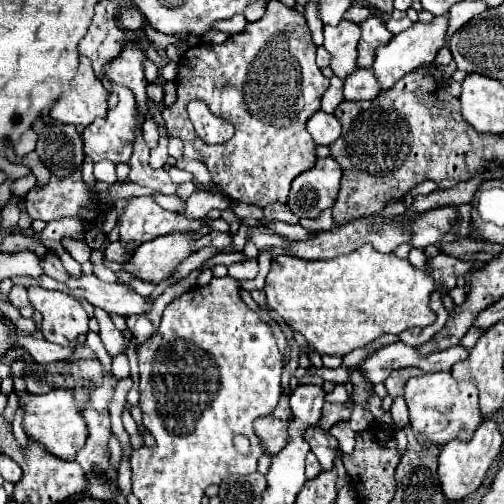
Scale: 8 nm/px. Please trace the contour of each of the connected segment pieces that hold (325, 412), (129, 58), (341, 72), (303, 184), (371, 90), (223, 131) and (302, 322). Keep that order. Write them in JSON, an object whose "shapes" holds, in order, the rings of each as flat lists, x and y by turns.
{"shapes":[[[346,402,346,404,326,404,326,406,322,406,322,418,320,418,318,424,324,430,330,430,336,422,348,420,352,408,354,408,352,402]],[[130,44,122,48,122,54,118,54,118,58,114,58,114,62,106,64,106,70,102,70,102,74,96,74,98,80,110,80,122,86,126,86,134,92,136,102,142,110,142,114,146,114,146,78,144,78,144,68,142,62,146,60,146,54]],[[342,20,338,26,324,26,324,48,332,54,330,68,344,80,356,68,356,44,360,28,354,22]],[[318,158,314,168,298,174,292,182,290,194,288,194,288,206,298,218,318,218,324,210,332,208,340,190,340,178,342,170,334,158]],[[356,68,344,80,344,100,372,100,380,92,378,80,374,78,374,70,370,68]],[[202,100,190,102,188,114,190,114,190,120,196,128,196,134,206,144,222,144,222,142,230,140,234,134,234,126,230,122,226,122,224,118,214,116,210,112,210,108,206,106,206,102,202,102]],[[370,244,332,260,276,256,266,276,264,292,272,310,300,332,318,354,330,356,346,356,382,334,400,334,436,320,428,306,434,280,426,270,412,268,408,260,400,260,394,254,380,254]]]}

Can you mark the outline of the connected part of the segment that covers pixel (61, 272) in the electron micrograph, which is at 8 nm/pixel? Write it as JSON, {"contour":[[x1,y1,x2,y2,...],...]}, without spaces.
{"contour":[[46,252,46,256,42,256,42,268,44,268,44,274,48,274,50,278,54,278,58,282,66,282,66,278,68,278,68,272,62,268,60,258,52,252]]}

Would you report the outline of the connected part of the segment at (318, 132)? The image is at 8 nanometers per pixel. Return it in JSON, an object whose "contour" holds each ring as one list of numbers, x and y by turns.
{"contour":[[318,110,308,120,308,132,316,144,330,146,340,136,340,122,336,120,334,114,326,114,326,112]]}

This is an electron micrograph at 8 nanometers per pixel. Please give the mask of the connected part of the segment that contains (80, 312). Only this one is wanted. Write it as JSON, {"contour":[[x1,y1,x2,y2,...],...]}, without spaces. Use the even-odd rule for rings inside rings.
{"contour":[[40,286,28,288,28,298,32,308,42,314,44,340,72,348,86,342,88,314,76,298]]}

